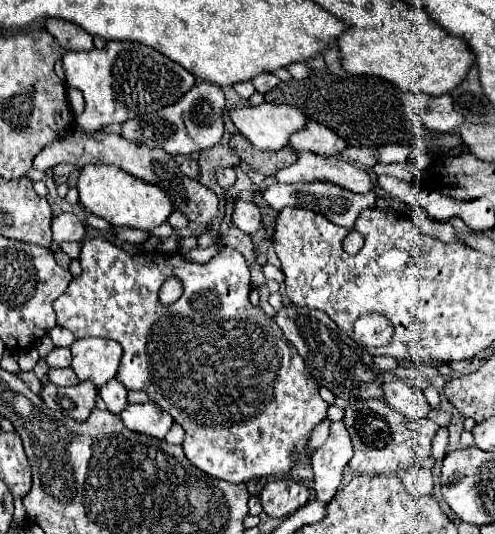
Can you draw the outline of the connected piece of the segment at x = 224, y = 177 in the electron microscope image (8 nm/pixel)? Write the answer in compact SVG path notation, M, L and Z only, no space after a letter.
M219 168L219 170L217 170L217 182L219 182L219 186L221 186L223 190L231 188L231 186L235 184L235 180L237 180L237 174L235 174L233 168Z

